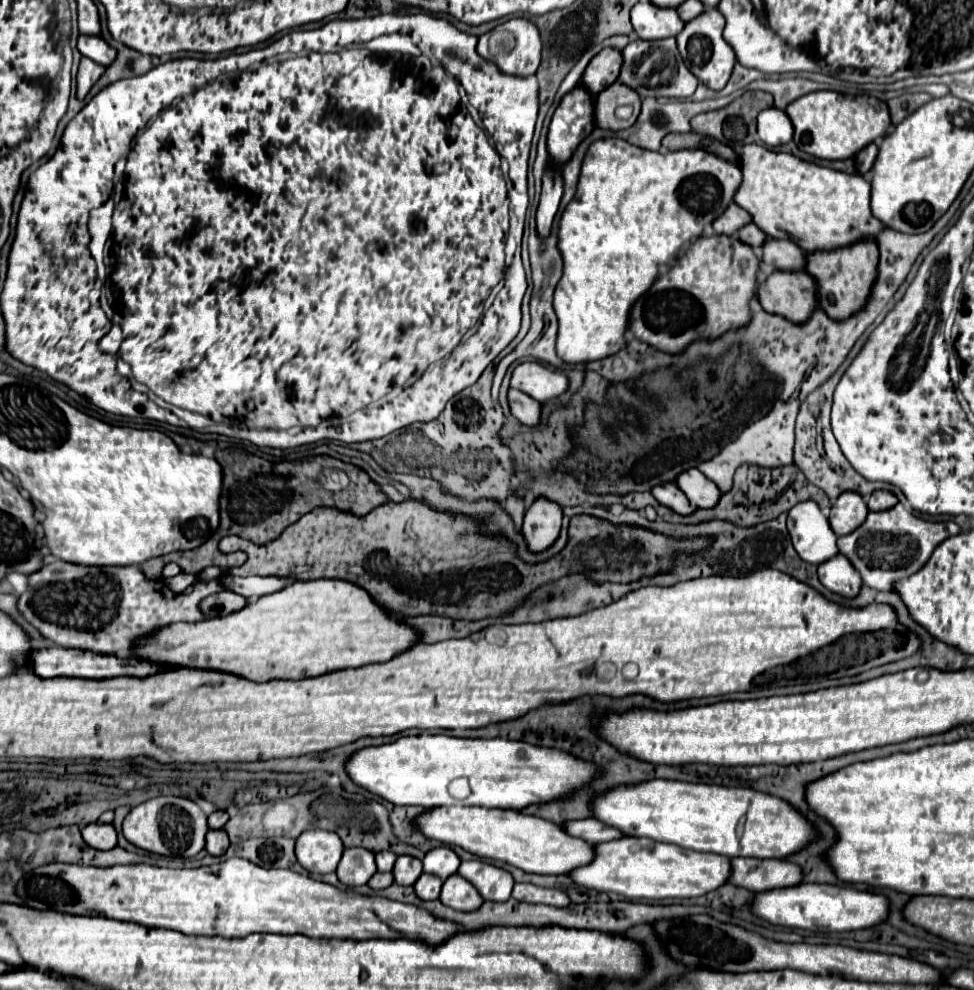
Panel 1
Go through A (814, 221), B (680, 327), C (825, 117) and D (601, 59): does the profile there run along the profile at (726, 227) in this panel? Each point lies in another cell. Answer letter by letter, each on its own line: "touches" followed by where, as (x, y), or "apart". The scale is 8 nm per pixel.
A: touches (746, 210)
B: touches (725, 234)
C: apart
D: apart

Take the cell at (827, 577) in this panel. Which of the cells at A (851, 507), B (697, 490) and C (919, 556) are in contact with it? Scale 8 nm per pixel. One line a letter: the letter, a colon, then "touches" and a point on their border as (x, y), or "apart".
A: apart
B: apart
C: touches (853, 566)

